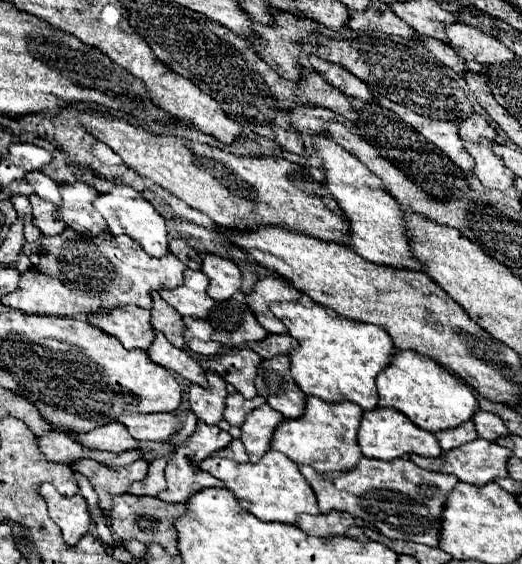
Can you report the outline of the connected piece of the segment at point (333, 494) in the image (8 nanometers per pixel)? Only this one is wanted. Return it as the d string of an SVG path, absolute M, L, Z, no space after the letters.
M363 458L355 470L351 472L329 472L321 474L313 470L311 466L301 466L301 472L305 480L311 484L317 500L319 500L319 510L321 512L349 512L361 520L367 520L375 524L383 536L393 538L393 540L405 540L405 542L417 542L417 544L427 544L427 546L439 546L439 530L441 530L441 518L443 518L443 506L449 496L449 492L459 484L459 480L453 474L439 474L431 470L419 468L415 462L409 458L399 458L399 460L371 460Z

